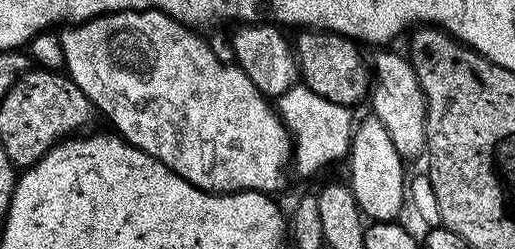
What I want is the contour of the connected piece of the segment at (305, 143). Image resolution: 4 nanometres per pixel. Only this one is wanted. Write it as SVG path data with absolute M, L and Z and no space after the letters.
M297 83L276 99L276 108L284 126L292 132L292 161L302 172L318 173L349 156L354 120L345 104L328 101L303 83Z

